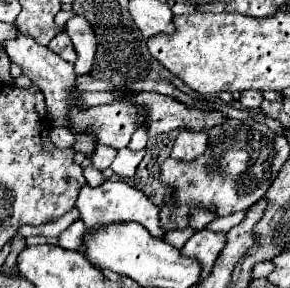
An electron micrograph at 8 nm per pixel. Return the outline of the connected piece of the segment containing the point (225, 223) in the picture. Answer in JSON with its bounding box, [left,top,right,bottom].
[205,211,245,233]

